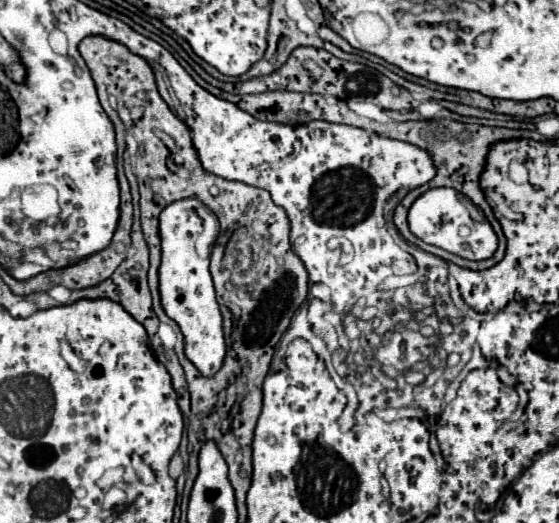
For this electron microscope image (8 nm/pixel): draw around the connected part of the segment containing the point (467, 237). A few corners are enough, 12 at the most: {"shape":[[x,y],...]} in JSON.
{"shape":[[450,187],[422,193],[408,227],[424,243],[472,261],[492,257],[496,233]]}

